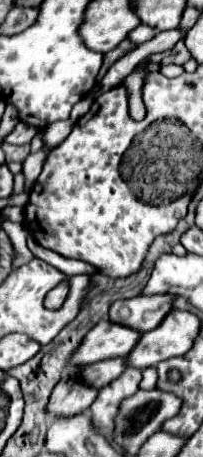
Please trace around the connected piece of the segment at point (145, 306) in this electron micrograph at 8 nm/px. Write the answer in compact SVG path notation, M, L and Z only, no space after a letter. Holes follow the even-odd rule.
M151 295L151 297L131 297L115 301L109 309L109 319L113 323L123 323L125 327L135 327L135 331L145 333L155 329L167 313L173 309L175 295ZM127 307L127 315L121 315L121 309Z

